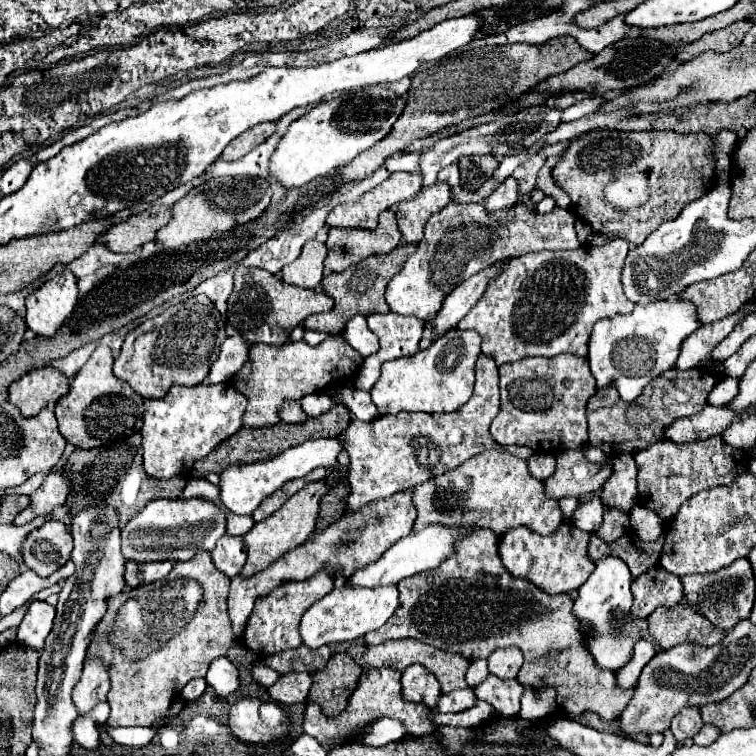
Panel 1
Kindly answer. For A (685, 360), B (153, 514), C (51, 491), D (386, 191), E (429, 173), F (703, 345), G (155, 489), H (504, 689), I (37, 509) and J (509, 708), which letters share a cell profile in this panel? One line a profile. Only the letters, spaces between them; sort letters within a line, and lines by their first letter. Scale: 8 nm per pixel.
A F
B
C I
D
E
G
H J

